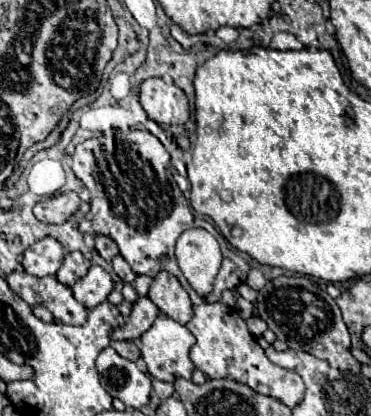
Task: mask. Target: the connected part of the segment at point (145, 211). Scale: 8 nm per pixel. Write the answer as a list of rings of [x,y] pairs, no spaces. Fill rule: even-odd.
[[[130,131],[126,137],[120,135],[118,139],[114,139],[114,151],[110,155],[100,145],[100,139],[88,139],[76,145],[72,155],[72,171],[92,193],[90,211],[80,221],[78,229],[88,235],[112,237],[118,243],[120,255],[126,259],[126,263],[132,267],[136,275],[154,277],[158,271],[166,269],[168,273],[178,277],[178,281],[188,291],[194,305],[200,305],[204,301],[208,303],[220,301],[224,289],[236,289],[246,281],[246,275],[250,271],[248,263],[228,245],[228,241],[216,231],[214,225],[210,225],[202,217],[194,217],[186,197],[182,195],[182,191],[178,189],[172,177],[170,155],[152,133]],[[194,227],[204,227],[206,231],[210,231],[218,239],[224,257],[222,267],[214,281],[214,289],[208,297],[200,297],[188,285],[174,257],[176,239],[186,229],[194,229]]]

